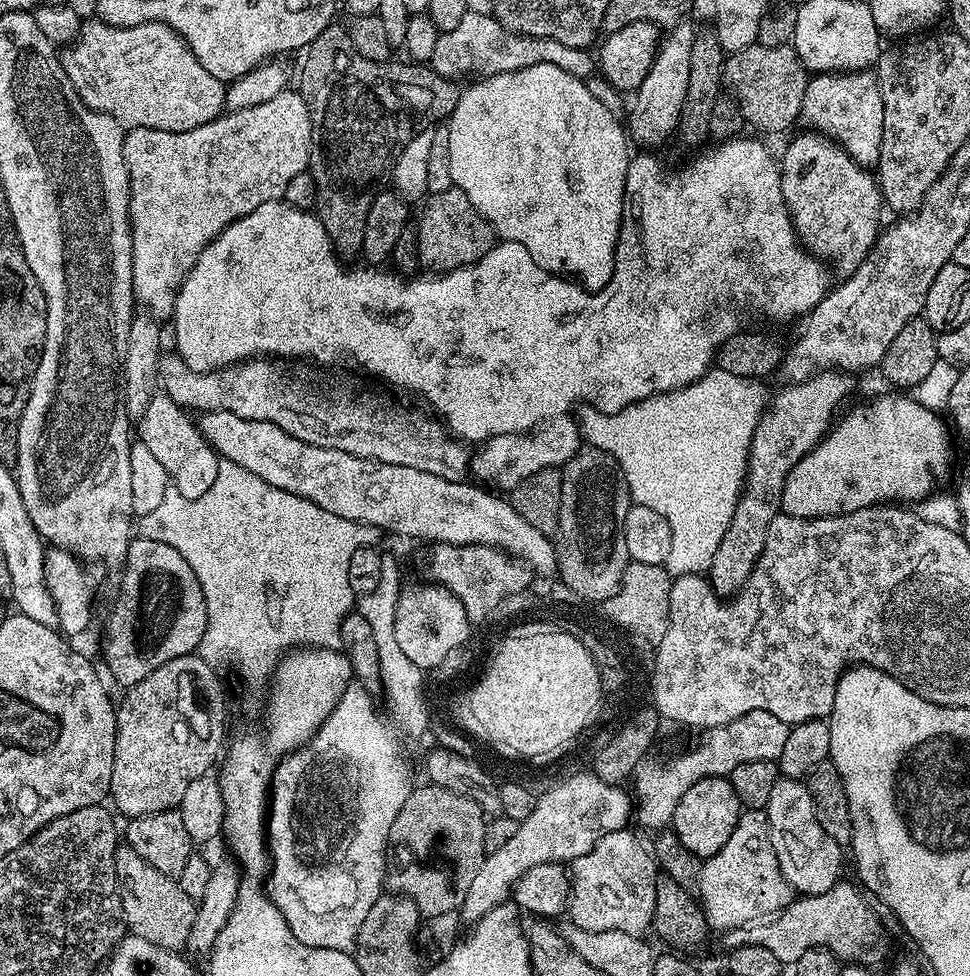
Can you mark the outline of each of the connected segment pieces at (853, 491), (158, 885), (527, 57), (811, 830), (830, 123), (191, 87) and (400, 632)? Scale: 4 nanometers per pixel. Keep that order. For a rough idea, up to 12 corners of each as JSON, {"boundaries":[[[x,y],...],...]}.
{"boundaries":[[[911,395],[841,419],[796,463],[783,515],[933,494],[949,425]],[[116,849],[131,935],[187,945],[198,904],[179,879]],[[469,10],[430,66],[460,82],[539,64],[597,75],[588,48],[517,36]],[[804,780],[774,782],[766,815],[793,893],[838,883],[846,852]],[[872,70],[817,72],[800,120],[862,167],[882,154]],[[95,18],[62,52],[88,109],[125,129],[194,130],[225,111],[168,24]],[[435,582],[401,591],[394,635],[414,666],[468,640],[464,601]]]}

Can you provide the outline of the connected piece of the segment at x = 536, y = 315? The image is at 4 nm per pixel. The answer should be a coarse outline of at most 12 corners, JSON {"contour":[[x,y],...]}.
{"contour":[[748,134],[631,157],[608,285],[526,246],[347,272],[278,200],[202,250],[195,372],[349,352],[464,442],[684,388],[830,291]]}

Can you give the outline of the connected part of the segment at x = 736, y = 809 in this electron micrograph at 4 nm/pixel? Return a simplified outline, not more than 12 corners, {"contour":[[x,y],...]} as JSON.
{"contour":[[731,779],[682,794],[670,828],[690,854],[726,846],[741,811]]}

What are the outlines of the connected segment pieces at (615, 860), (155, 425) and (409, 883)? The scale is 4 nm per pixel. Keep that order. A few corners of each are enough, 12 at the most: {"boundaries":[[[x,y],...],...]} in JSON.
{"boundaries":[[[632,830],[571,861],[582,930],[652,927],[658,865]],[[153,393],[139,443],[187,500],[210,490],[220,457],[187,411]],[[427,782],[390,826],[386,884],[421,917],[456,912],[486,814]]]}

